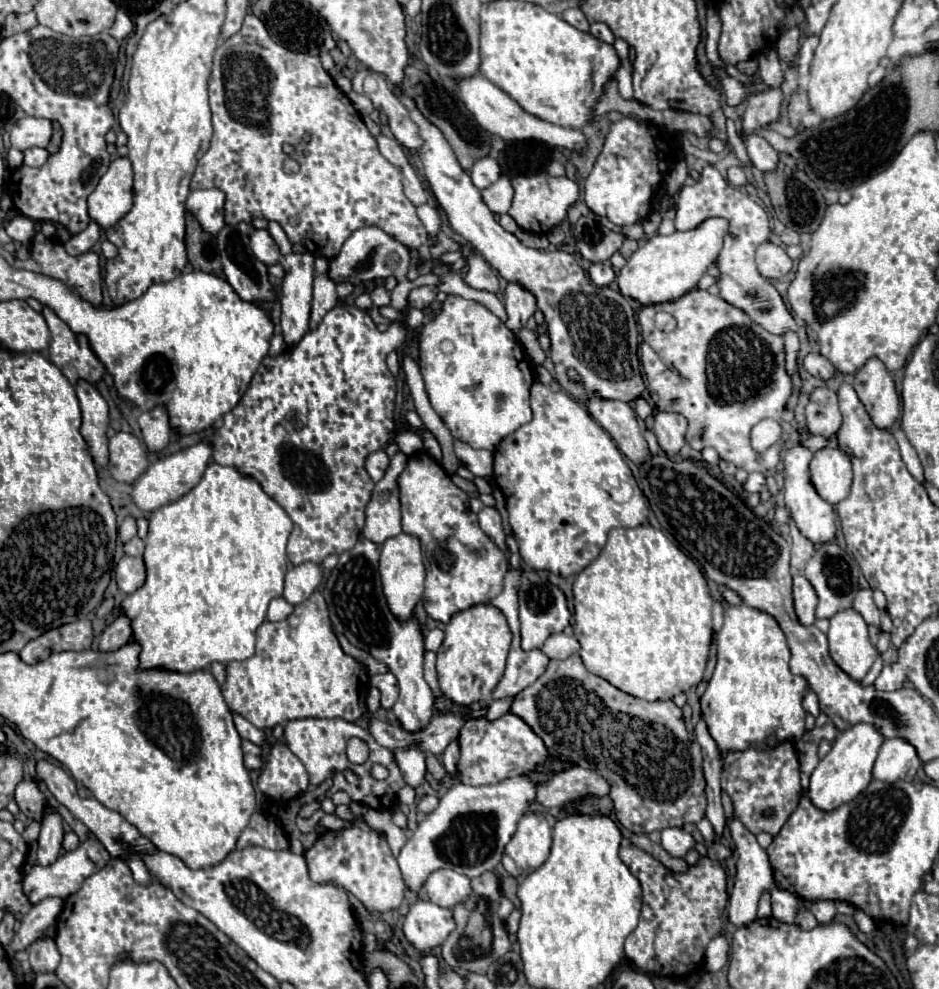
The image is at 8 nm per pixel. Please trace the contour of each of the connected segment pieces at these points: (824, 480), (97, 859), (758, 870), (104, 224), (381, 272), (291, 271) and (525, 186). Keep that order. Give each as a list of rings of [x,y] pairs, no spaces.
[[[823,448],[815,452],[809,472],[817,494],[829,504],[837,504],[849,496],[853,480],[851,460],[839,448]]]
[[[89,838],[85,840],[77,850],[73,852],[67,852],[63,856],[59,856],[51,866],[47,868],[41,868],[41,866],[33,866],[29,874],[25,874],[23,878],[23,892],[25,896],[29,898],[29,902],[35,906],[37,902],[41,902],[43,898],[49,898],[49,896],[57,896],[57,898],[67,898],[71,894],[75,894],[83,880],[87,876],[91,876],[93,872],[99,872],[107,862],[109,862],[109,852],[105,852],[103,844],[95,838]]]
[[[729,818],[727,820],[727,828],[731,830],[731,838],[735,842],[739,860],[737,860],[737,878],[735,878],[735,886],[729,898],[729,922],[735,926],[745,926],[751,924],[757,918],[757,902],[763,894],[763,890],[771,888],[773,882],[773,870],[767,858],[767,852],[757,844],[757,838],[737,820],[737,818]]]
[[[119,156],[109,164],[109,170],[89,196],[89,216],[97,220],[101,228],[109,228],[129,212],[131,200],[133,166],[127,156]]]
[[[365,226],[359,228],[357,232],[353,232],[341,252],[329,260],[329,276],[333,276],[335,282],[351,282],[351,284],[359,284],[359,282],[367,282],[367,280],[377,280],[377,278],[387,278],[387,276],[397,276],[397,280],[405,278],[407,270],[409,270],[409,248],[395,240],[393,236],[389,236],[387,232],[383,232],[377,226]]]
[[[285,256],[281,262],[285,276],[281,284],[281,328],[289,346],[297,344],[309,330],[309,308],[313,290],[313,256]]]
[[[541,172],[533,176],[517,176],[511,182],[515,188],[515,198],[509,208],[509,216],[523,230],[535,232],[535,234],[547,234],[551,228],[559,226],[559,222],[567,216],[569,206],[579,198],[579,186],[565,176],[553,178],[547,172]]]

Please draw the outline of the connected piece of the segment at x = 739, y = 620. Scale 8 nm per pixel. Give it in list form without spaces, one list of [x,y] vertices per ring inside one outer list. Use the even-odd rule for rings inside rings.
[[[747,604],[727,606],[725,622],[717,636],[717,666],[701,696],[703,720],[721,752],[747,750],[749,744],[777,734],[779,742],[797,742],[805,734],[801,700],[807,682],[789,670],[791,652],[777,620]]]

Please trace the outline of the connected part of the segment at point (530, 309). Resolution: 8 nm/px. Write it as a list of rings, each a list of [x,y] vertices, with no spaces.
[[[509,282],[505,290],[505,310],[507,310],[507,328],[513,332],[519,332],[525,328],[527,320],[535,314],[537,310],[537,298],[533,292],[523,288],[517,282]]]

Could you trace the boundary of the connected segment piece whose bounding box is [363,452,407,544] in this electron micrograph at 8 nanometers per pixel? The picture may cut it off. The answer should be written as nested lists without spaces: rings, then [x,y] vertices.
[[[397,452],[391,458],[391,464],[385,476],[375,484],[371,500],[365,510],[363,536],[375,544],[383,544],[387,538],[401,534],[401,502],[399,502],[399,484],[397,478],[405,470],[407,456]]]

